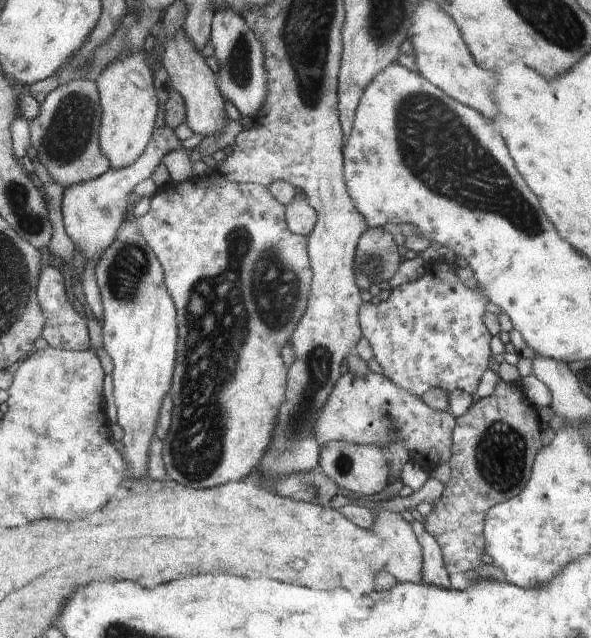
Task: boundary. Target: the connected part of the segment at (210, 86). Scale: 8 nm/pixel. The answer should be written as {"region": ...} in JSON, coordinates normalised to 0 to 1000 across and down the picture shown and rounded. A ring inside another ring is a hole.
{"region":[[[308,47],[294,58],[283,58],[281,64],[271,64],[279,72],[274,97],[288,121],[286,136],[301,144],[313,165],[313,193],[318,201],[340,216],[372,212],[384,194],[381,154],[365,141],[365,122],[362,113],[349,103],[345,88],[313,60]]]}

